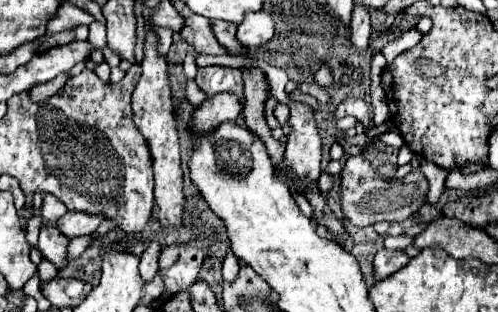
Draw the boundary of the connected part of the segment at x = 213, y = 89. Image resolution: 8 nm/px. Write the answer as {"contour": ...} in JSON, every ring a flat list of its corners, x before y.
{"contour":[[204,67,198,71,196,75,196,83,198,87,208,95,216,95,218,91,232,91,238,93,238,97,242,97,242,75,238,69,230,69,230,67]]}

